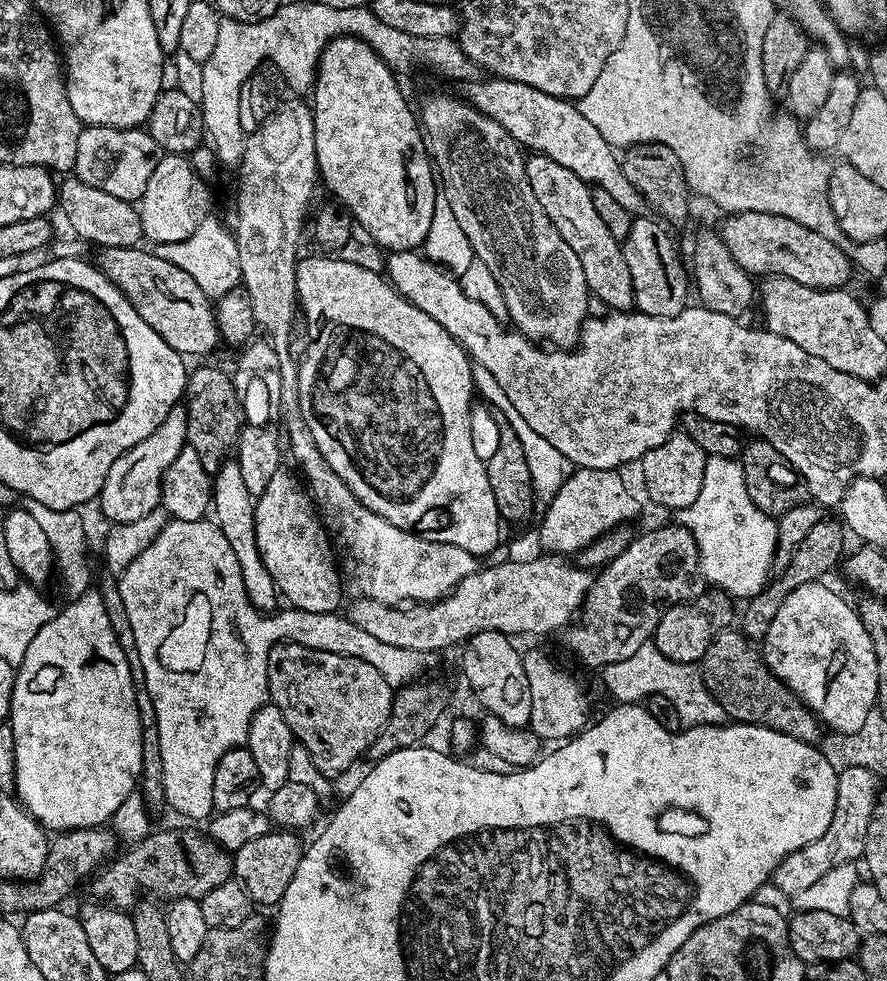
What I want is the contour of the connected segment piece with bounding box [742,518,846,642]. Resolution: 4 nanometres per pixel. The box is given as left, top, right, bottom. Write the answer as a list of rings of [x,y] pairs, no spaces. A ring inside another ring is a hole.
[[[829,518],[821,519],[806,535],[806,538],[799,542],[794,550],[792,561],[790,561],[786,570],[773,575],[768,583],[764,585],[762,591],[745,603],[748,605],[744,608],[742,631],[749,640],[753,642],[763,641],[765,634],[770,630],[770,622],[774,622],[774,617],[777,616],[782,602],[786,602],[786,598],[790,598],[790,594],[794,594],[794,590],[798,590],[798,586],[823,581],[825,579],[824,575],[836,563],[836,567],[841,563],[842,557],[845,555],[844,536],[846,537],[846,532],[839,523],[837,524]]]

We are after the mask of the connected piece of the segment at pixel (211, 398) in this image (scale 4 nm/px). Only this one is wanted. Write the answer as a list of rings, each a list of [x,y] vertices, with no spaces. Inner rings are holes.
[[[192,368],[186,389],[186,407],[188,410],[187,447],[198,450],[202,462],[215,470],[233,455],[240,440],[240,429],[244,427],[244,409],[242,396],[234,383],[220,368]]]

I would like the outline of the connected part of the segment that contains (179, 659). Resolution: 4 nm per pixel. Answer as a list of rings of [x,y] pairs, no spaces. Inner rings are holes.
[[[205,518],[194,522],[182,522],[181,520],[169,519],[164,529],[126,566],[124,573],[118,578],[122,603],[126,605],[126,618],[130,618],[130,626],[134,629],[134,642],[138,642],[138,654],[142,658],[142,670],[146,678],[146,690],[150,690],[150,698],[154,702],[154,714],[158,718],[158,742],[162,750],[162,778],[164,779],[165,798],[167,807],[173,808],[180,816],[185,816],[185,821],[201,822],[207,821],[214,812],[214,770],[222,758],[232,748],[247,745],[250,722],[254,714],[269,699],[268,694],[268,655],[274,642],[291,642],[293,644],[305,644],[314,650],[326,650],[330,654],[342,654],[346,658],[362,658],[369,666],[374,666],[382,678],[386,678],[393,690],[402,688],[423,677],[424,672],[431,666],[434,660],[433,653],[419,652],[418,650],[402,650],[398,646],[390,646],[386,642],[378,642],[366,630],[354,626],[354,622],[347,615],[339,611],[334,612],[302,612],[298,608],[285,607],[285,612],[279,614],[258,614],[256,609],[249,605],[246,598],[246,590],[242,586],[242,570],[238,566],[238,558],[234,558],[234,550],[230,550],[230,542],[226,542],[226,534],[211,519]]]

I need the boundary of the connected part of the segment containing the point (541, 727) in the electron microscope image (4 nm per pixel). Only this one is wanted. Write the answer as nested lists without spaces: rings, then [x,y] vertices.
[[[526,648],[521,656],[526,682],[530,683],[529,729],[544,742],[560,742],[579,733],[590,720],[590,700],[583,688],[570,675],[552,666],[551,660],[540,649]]]

